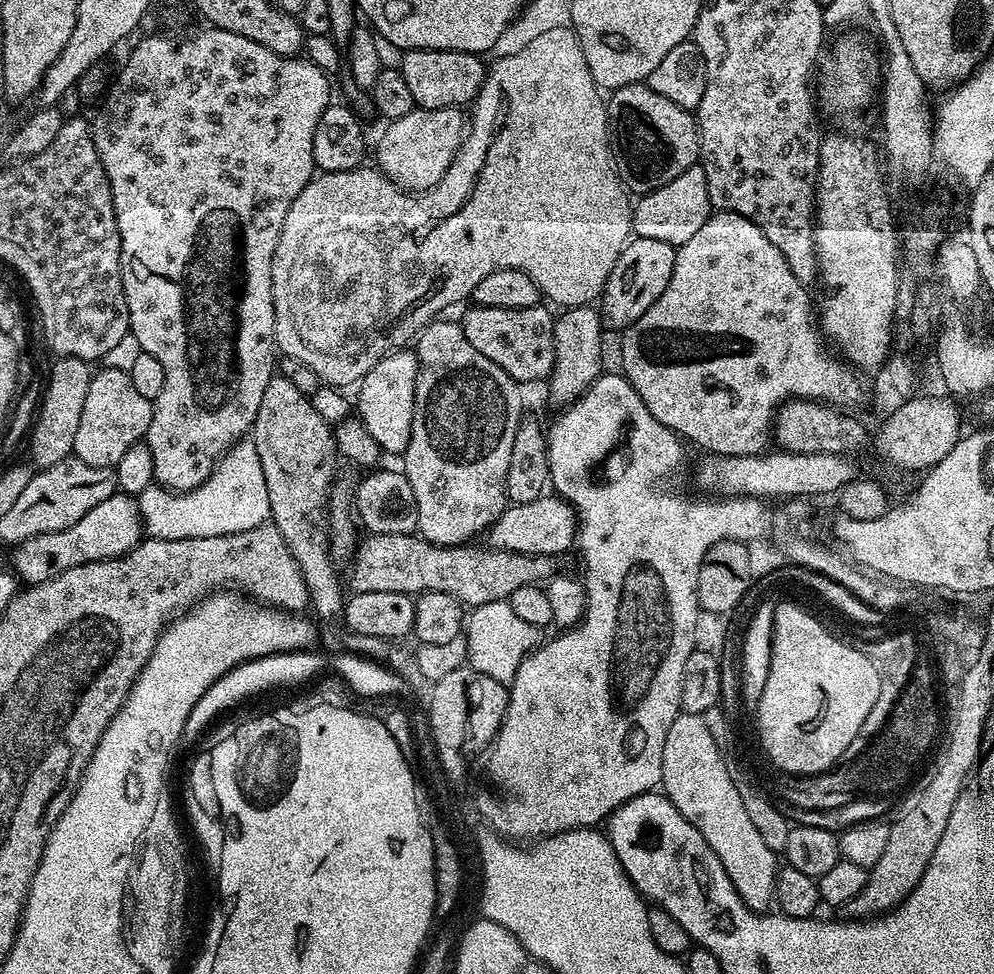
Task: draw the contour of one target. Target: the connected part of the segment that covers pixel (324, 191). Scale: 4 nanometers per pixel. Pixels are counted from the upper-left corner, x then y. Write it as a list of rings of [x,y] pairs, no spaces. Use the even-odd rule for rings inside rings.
[[[571,27],[549,30],[546,34],[541,34],[535,38],[524,50],[518,54],[510,54],[492,60],[486,68],[486,75],[482,86],[478,90],[475,100],[470,105],[470,123],[466,128],[466,135],[463,137],[460,149],[456,152],[456,157],[450,162],[450,166],[446,170],[446,174],[430,189],[429,192],[421,192],[413,194],[403,190],[388,190],[392,192],[384,192],[386,189],[386,181],[384,173],[375,166],[361,166],[352,168],[349,172],[320,172],[313,175],[312,180],[302,190],[302,194],[298,194],[298,198],[294,198],[294,202],[290,206],[290,210],[286,214],[286,222],[282,222],[282,234],[278,238],[278,246],[274,250],[274,262],[272,263],[272,297],[274,298],[274,318],[276,319],[276,346],[284,356],[290,358],[298,358],[298,362],[302,362],[308,369],[313,372],[325,385],[328,386],[345,386],[344,384],[355,385],[370,370],[370,366],[374,366],[374,362],[378,362],[387,352],[395,352],[403,349],[404,344],[413,339],[419,333],[420,329],[426,324],[432,323],[441,314],[447,310],[451,304],[463,305],[465,301],[471,297],[474,286],[478,286],[478,282],[482,282],[482,278],[486,278],[486,274],[494,274],[494,270],[522,270],[534,283],[540,287],[541,293],[545,297],[548,296],[554,303],[560,304],[564,308],[579,308],[581,306],[591,305],[593,302],[599,301],[601,294],[606,286],[606,278],[610,278],[610,270],[614,270],[614,262],[618,262],[618,258],[622,254],[622,250],[628,245],[630,237],[633,235],[632,230],[632,208],[630,207],[629,193],[620,182],[619,176],[616,175],[616,165],[612,154],[612,145],[608,138],[608,109],[606,107],[605,97],[602,95],[601,89],[596,87],[594,78],[590,74],[590,66],[586,66],[586,58],[582,54],[582,46],[578,42],[576,33]]]

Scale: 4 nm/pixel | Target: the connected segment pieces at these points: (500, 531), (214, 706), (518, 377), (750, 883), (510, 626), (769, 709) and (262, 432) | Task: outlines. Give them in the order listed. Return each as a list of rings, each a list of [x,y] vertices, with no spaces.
[[[555,494],[538,498],[534,502],[512,504],[492,523],[486,533],[487,543],[501,552],[517,552],[527,556],[559,557],[568,547],[573,547],[578,532],[576,509],[567,500]]]
[[[305,650],[303,652],[283,652],[278,655],[261,656],[258,659],[244,661],[232,668],[222,678],[214,681],[206,690],[206,694],[195,703],[194,708],[187,716],[183,741],[188,744],[194,741],[218,714],[232,709],[252,696],[274,688],[296,686],[312,677],[315,679],[318,676],[316,674],[324,668],[326,670],[328,666],[327,656],[325,658],[324,655],[316,651]]]
[[[468,306],[463,309],[464,320],[459,326],[466,334],[466,342],[478,350],[490,362],[494,362],[506,374],[517,382],[523,380],[543,381],[552,373],[554,362],[554,338],[552,337],[553,313],[548,313],[544,306],[506,310],[490,306]]]
[[[681,712],[666,734],[660,786],[679,813],[706,838],[744,905],[764,914],[774,904],[778,856],[762,842],[758,830],[754,830],[754,822],[750,822],[750,814],[746,814],[746,806],[742,806],[742,798],[734,788],[721,756],[702,716]]]
[[[507,600],[486,602],[471,609],[466,616],[466,627],[463,629],[462,637],[468,644],[467,663],[474,671],[489,675],[502,685],[511,685],[520,663],[540,647],[540,635],[541,629],[518,618]]]
[[[776,604],[769,674],[754,717],[765,754],[778,767],[785,768],[785,773],[811,774],[833,767],[847,753],[850,742],[858,738],[858,730],[862,730],[866,714],[870,714],[878,699],[879,689],[880,672],[873,666],[867,651],[827,632],[806,609],[796,604]]]
[[[276,374],[266,386],[266,394],[262,394],[262,406],[258,406],[256,421],[252,423],[250,441],[257,448],[258,459],[262,462],[263,477],[269,494],[271,523],[276,525],[288,544],[290,554],[298,562],[300,573],[308,587],[311,607],[316,607],[317,614],[326,620],[331,616],[339,617],[346,603],[346,588],[344,592],[339,578],[336,577],[336,568],[332,565],[334,558],[328,545],[329,533],[320,532],[320,524],[316,521],[320,516],[320,504],[328,500],[328,487],[332,484],[332,463],[338,460],[333,429],[314,410],[311,399],[293,380]]]

